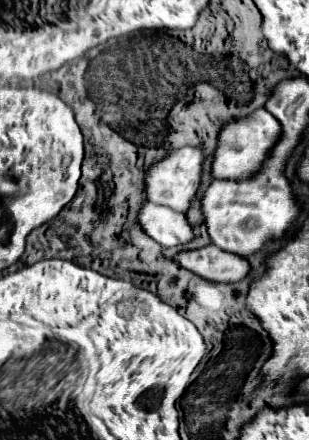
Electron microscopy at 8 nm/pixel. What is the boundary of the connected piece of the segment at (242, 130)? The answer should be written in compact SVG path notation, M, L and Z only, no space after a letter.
M260 109L244 117L244 121L226 123L220 131L220 145L216 149L216 159L212 165L214 179L250 179L260 173L264 161L270 157L270 151L282 137L282 125L268 111Z

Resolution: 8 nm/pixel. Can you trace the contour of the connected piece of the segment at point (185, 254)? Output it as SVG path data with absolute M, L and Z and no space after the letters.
M216 245L196 251L182 251L174 257L174 261L200 277L208 277L208 281L218 283L238 283L250 273L250 263L244 257L226 253Z

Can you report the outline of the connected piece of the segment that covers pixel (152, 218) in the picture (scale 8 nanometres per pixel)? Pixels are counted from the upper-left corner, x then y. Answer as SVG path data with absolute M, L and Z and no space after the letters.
M148 201L142 205L138 221L144 233L150 235L162 247L178 247L194 239L194 229L188 223L186 215L172 211L170 207L154 205Z

